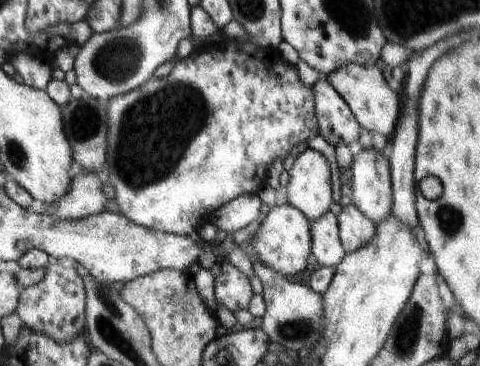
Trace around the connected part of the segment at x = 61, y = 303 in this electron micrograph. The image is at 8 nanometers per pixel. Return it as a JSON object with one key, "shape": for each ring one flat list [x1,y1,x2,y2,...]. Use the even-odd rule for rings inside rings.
{"shape":[[51,260,45,276,36,284,22,290,16,308,22,325,50,336,55,342,67,342,85,334,85,289,83,279,75,268,65,267]]}

